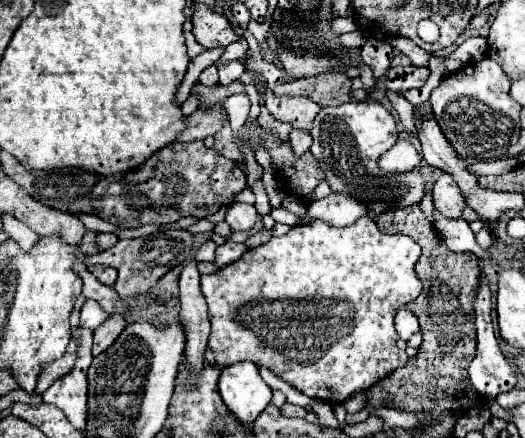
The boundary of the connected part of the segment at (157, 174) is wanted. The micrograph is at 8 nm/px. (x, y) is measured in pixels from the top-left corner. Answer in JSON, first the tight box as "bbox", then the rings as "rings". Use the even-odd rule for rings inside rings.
{"bbox":[91,141,245,227],"rings":[[[203,141],[195,143],[173,143],[155,153],[145,165],[141,165],[137,171],[123,175],[121,181],[113,179],[101,179],[93,191],[91,191],[91,207],[97,217],[121,225],[121,227],[141,227],[147,223],[155,225],[165,225],[165,223],[175,223],[181,217],[193,215],[197,219],[203,219],[207,215],[213,215],[219,211],[219,205],[223,199],[237,195],[245,187],[245,175],[243,171],[227,157],[223,157],[219,151],[205,147]]]}

